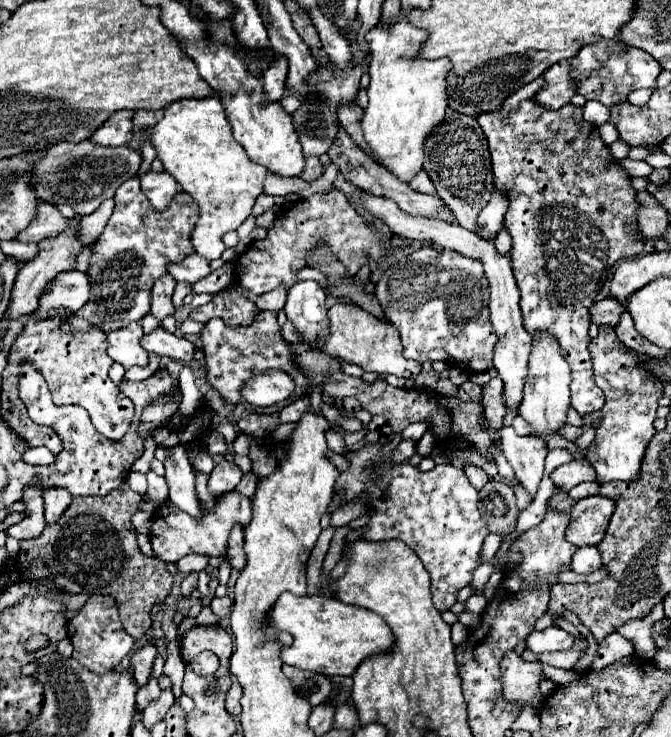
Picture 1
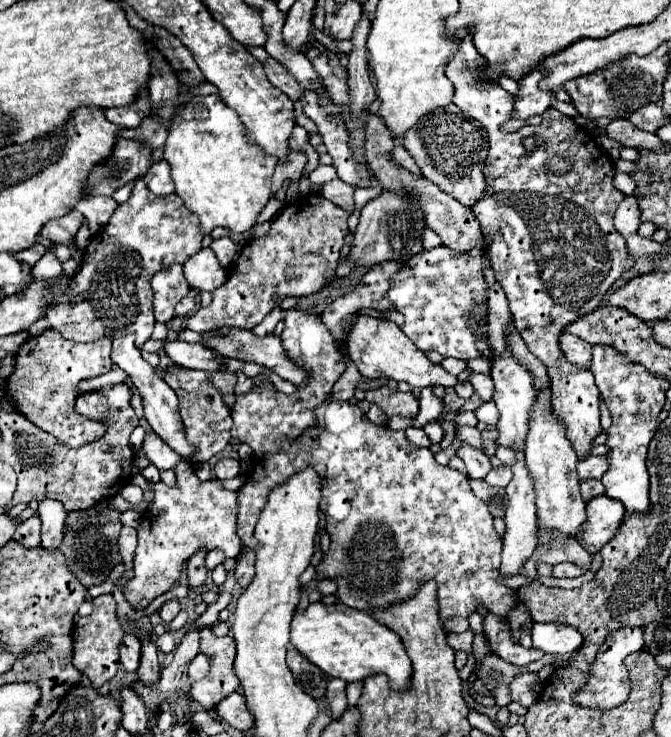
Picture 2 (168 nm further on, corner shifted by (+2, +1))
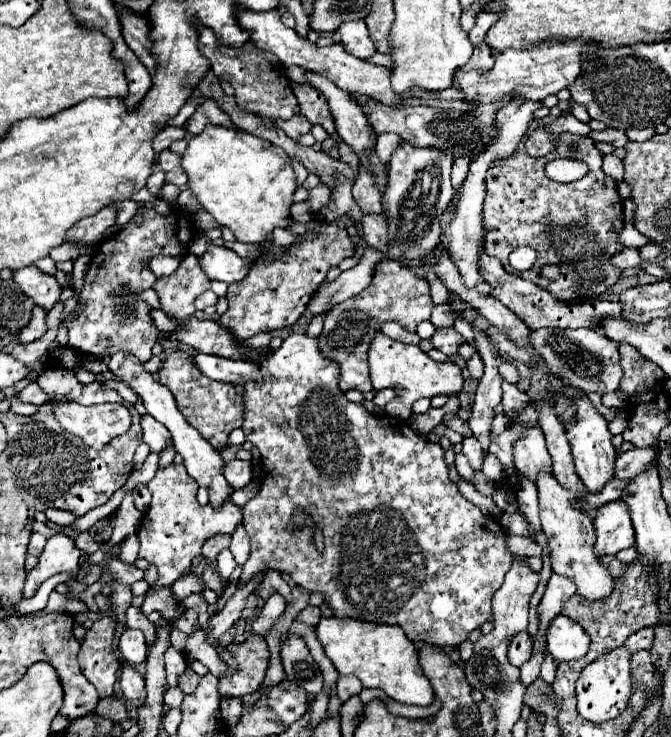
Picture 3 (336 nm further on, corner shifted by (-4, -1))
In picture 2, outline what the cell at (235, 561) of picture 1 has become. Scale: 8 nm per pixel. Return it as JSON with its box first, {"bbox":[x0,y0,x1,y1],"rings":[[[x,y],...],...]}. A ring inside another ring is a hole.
{"bbox":[234,547,254,587],"rings":[[[242,547],[242,551],[236,557],[236,569],[234,569],[234,577],[236,581],[246,587],[246,583],[250,583],[250,579],[254,577],[254,551],[248,547]]]}

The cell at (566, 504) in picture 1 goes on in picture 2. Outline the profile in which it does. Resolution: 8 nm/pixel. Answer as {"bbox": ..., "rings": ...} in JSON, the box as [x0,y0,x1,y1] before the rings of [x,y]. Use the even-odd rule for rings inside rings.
{"bbox":[524,385,586,537],"rings":[[[550,385],[536,391],[536,399],[530,409],[530,419],[528,419],[528,435],[526,435],[524,453],[526,453],[528,471],[536,487],[538,525],[544,529],[558,529],[566,537],[574,537],[586,519],[586,511],[584,511],[586,503],[580,495],[580,487],[578,487],[580,481],[576,477],[578,455],[572,449],[570,439],[566,437],[566,427],[562,419],[554,413]]]}

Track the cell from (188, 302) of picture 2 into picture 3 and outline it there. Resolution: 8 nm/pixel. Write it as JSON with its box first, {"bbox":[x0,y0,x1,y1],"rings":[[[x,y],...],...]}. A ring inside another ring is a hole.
{"bbox":[196,291,218,311],"rings":[[[206,291],[196,299],[196,309],[204,311],[208,305],[216,305],[216,303],[218,303],[218,295],[212,293],[212,291]]]}

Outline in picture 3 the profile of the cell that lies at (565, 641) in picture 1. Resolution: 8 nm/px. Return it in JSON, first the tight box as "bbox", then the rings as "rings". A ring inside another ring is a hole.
{"bbox":[548,615,590,661],"rings":[[[566,615],[552,621],[548,629],[548,651],[556,661],[576,661],[588,653],[590,637],[586,631]]]}

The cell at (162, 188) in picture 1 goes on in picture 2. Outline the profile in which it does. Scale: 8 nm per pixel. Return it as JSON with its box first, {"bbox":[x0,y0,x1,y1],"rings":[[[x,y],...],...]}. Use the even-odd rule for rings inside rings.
{"bbox":[142,161,174,195],"rings":[[[166,161],[154,163],[142,179],[144,179],[144,183],[148,185],[148,189],[154,195],[170,195],[170,193],[174,193],[174,181],[172,181],[170,167],[168,167]]]}

